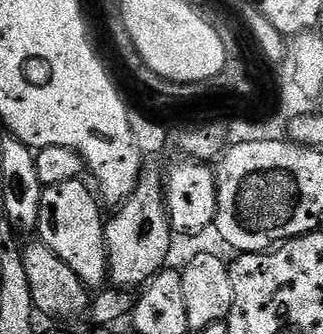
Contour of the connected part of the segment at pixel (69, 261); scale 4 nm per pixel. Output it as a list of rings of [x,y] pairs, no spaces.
[[[72,178],[63,180],[63,184],[51,184],[42,189],[35,234],[39,241],[51,248],[51,252],[55,252],[55,256],[59,256],[59,260],[63,260],[63,264],[67,264],[67,268],[71,268],[71,272],[75,272],[75,276],[79,276],[79,280],[85,283],[86,287],[101,288],[109,278],[109,249],[105,243],[106,219],[101,218],[103,206],[98,195],[94,191],[93,195],[83,183],[81,178]]]

